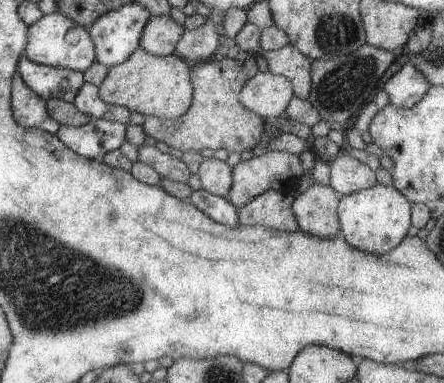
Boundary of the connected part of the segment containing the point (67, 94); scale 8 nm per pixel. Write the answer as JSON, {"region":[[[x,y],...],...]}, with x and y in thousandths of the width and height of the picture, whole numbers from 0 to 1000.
{"region":[[[54,138],[41,151],[38,185],[45,191],[50,211],[61,227],[81,248],[88,248],[97,261],[126,256],[153,269],[164,269],[176,230],[185,222],[185,214],[189,214],[187,188],[90,170],[70,162]]]}

